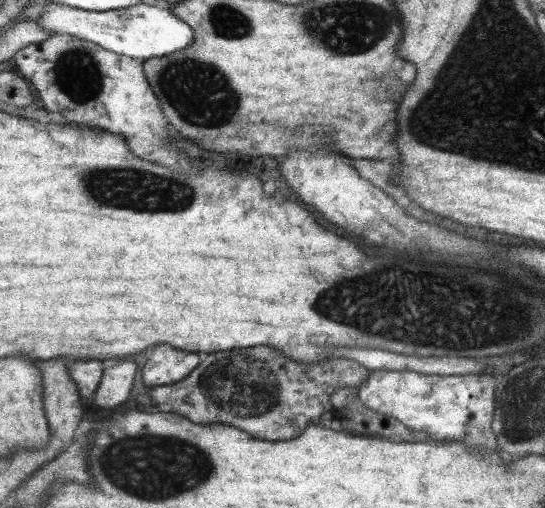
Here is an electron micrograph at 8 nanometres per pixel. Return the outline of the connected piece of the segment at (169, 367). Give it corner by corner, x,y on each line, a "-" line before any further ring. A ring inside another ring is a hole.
156,346
142,368
142,381
148,386
166,386
182,381
199,366
198,354
174,350
170,346

